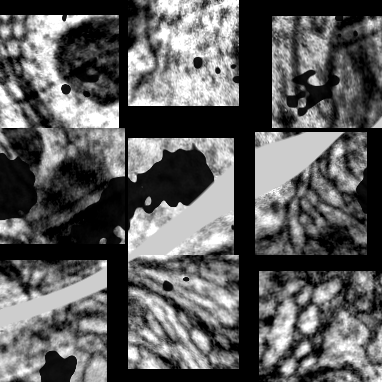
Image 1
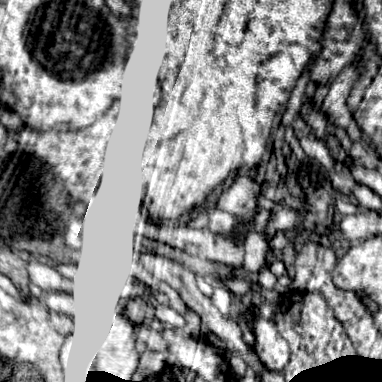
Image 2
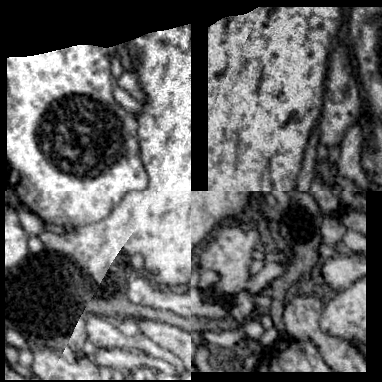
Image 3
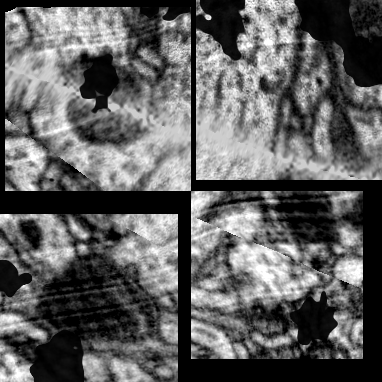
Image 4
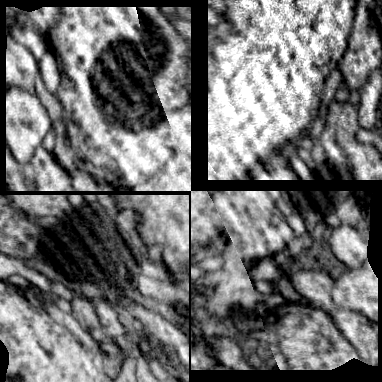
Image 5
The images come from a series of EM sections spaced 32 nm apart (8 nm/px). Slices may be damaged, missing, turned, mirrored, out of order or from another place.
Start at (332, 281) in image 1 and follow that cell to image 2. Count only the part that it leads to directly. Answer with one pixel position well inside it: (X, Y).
(288, 218)

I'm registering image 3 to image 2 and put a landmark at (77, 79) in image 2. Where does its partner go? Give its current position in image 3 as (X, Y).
(92, 175)

